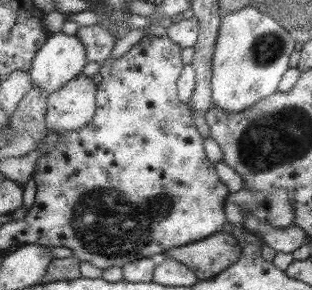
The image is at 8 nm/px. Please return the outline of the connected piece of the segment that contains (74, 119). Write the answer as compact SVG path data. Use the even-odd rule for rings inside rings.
M79 76L48 97L46 123L49 132L77 130L93 121L97 90L89 77Z

